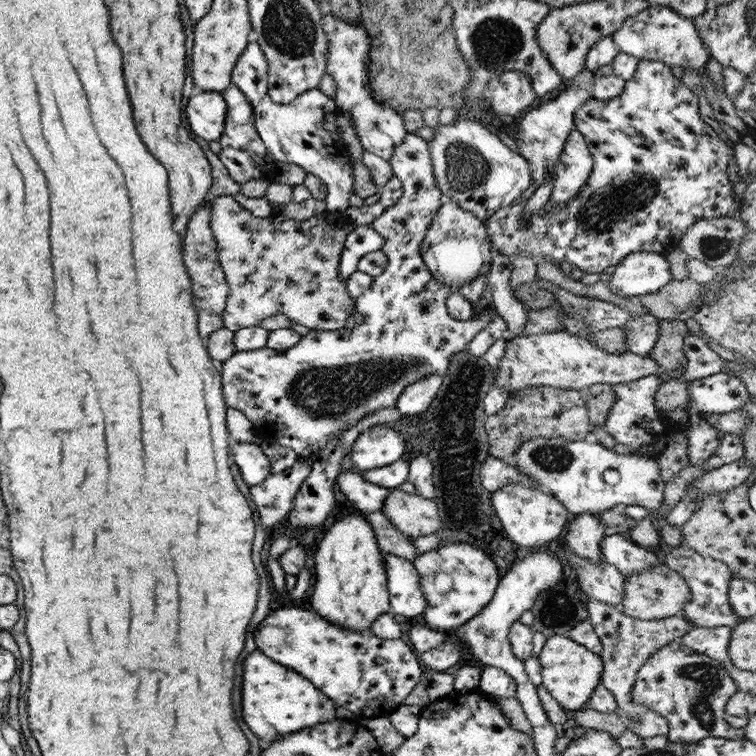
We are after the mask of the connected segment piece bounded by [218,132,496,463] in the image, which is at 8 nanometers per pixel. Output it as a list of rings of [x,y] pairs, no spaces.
[[[407,132],[387,162],[391,165],[393,176],[400,180],[402,194],[395,204],[376,216],[370,224],[373,231],[384,239],[379,249],[385,253],[387,264],[379,276],[373,277],[369,288],[354,299],[353,325],[338,332],[309,330],[300,336],[295,346],[283,351],[267,347],[236,350],[231,358],[218,365],[225,406],[243,413],[255,430],[265,430],[265,443],[291,448],[297,457],[305,459],[305,463],[314,462],[319,452],[334,437],[339,437],[343,430],[355,426],[359,420],[363,420],[363,416],[373,414],[379,408],[395,408],[395,400],[407,384],[431,374],[442,377],[449,368],[449,358],[466,348],[468,342],[493,320],[496,313],[493,310],[492,313],[484,314],[483,310],[479,310],[465,321],[451,318],[445,303],[451,294],[449,287],[441,281],[435,281],[423,265],[419,246],[442,198],[431,165],[429,143]]]

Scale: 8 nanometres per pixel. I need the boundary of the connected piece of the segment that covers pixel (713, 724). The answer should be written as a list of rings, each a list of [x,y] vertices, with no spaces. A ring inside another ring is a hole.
[[[677,638],[664,644],[639,668],[631,690],[631,701],[667,720],[669,730],[665,736],[669,741],[689,744],[709,736],[737,740],[743,738],[743,731],[731,728],[723,720],[727,699],[736,691],[735,684],[719,663],[686,648]]]

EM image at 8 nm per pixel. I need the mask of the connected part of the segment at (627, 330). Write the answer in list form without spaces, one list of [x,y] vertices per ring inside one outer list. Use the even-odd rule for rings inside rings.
[[[651,314],[634,315],[620,328],[623,331],[623,344],[627,351],[647,355],[659,335],[659,319]]]

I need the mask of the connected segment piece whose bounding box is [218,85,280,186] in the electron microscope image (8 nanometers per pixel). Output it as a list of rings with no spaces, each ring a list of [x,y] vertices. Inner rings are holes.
[[[233,85],[225,88],[221,96],[225,101],[225,118],[223,134],[218,140],[221,147],[219,161],[222,162],[230,178],[239,186],[247,183],[248,180],[257,179],[263,179],[266,185],[274,183],[280,172],[279,162],[268,157],[265,145],[255,131],[252,121],[253,111],[246,96]]]

